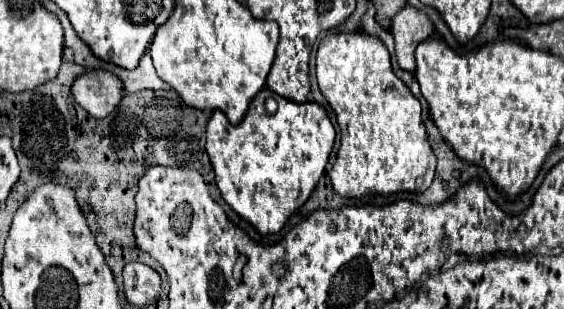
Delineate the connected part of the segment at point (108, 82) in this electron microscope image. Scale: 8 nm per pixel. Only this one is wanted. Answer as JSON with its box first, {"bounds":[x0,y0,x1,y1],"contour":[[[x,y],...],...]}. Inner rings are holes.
{"bounds":[74,70,122,118],"contour":[[[88,70],[74,80],[74,100],[94,118],[106,118],[122,98],[122,82],[106,70]]]}

